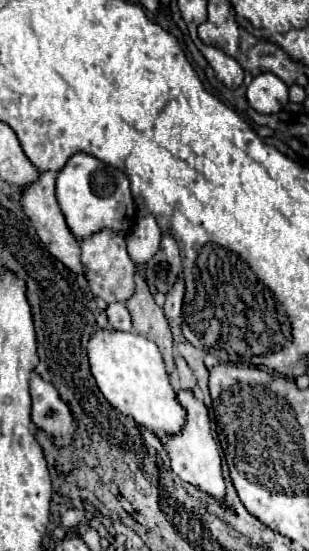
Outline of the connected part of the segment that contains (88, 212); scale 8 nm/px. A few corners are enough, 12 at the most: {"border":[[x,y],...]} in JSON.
{"border":[[84,152],[58,172],[76,240],[136,220],[126,174]]}

